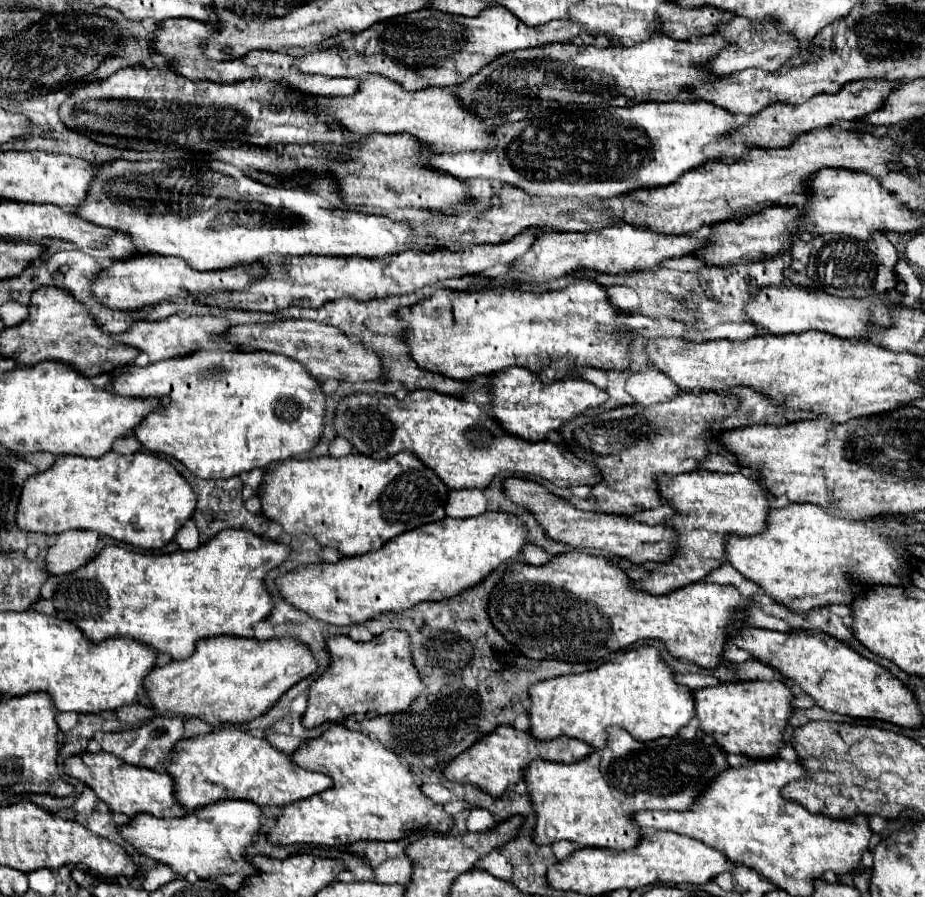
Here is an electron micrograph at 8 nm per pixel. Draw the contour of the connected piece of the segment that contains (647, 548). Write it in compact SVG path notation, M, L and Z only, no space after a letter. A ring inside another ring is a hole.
M506 477L502 487L506 487L506 495L514 499L520 507L526 507L538 519L538 525L546 529L550 539L558 543L566 543L572 547L588 547L588 549L600 549L610 553L612 557L628 559L630 563L646 563L646 561L666 561L672 557L674 551L674 531L666 525L644 525L638 523L634 517L624 515L608 515L608 513L594 513L594 511L580 511L574 509L564 499L550 495L544 487L540 487L534 481L518 479L518 477Z

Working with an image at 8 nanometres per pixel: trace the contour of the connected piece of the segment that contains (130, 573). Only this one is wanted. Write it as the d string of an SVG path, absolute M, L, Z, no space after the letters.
M244 529L220 531L194 551L176 551L164 555L140 555L122 547L104 547L84 567L68 573L54 591L56 613L80 627L92 643L110 637L130 637L150 645L156 653L168 653L172 659L186 659L194 653L196 639L214 635L250 637L252 625L264 621L272 609L270 595L264 589L264 575L288 557L288 547L266 541Z

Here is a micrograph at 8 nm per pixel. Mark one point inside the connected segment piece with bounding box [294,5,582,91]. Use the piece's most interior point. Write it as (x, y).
(425, 48)

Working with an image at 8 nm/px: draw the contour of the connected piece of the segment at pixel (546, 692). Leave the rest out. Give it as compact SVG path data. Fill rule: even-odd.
M638 647L630 651L620 651L614 653L606 663L592 671L584 673L570 673L562 677L554 677L542 683L530 685L530 707L528 707L528 717L530 717L530 735L534 739L554 739L560 735L572 737L572 739L582 739L584 743L590 743L594 749L604 747L604 727L618 725L626 729L634 739L640 741L650 741L658 737L674 737L680 727L684 727L692 717L694 717L694 697L688 687L682 687L674 681L672 669L660 659L658 651L654 647Z

